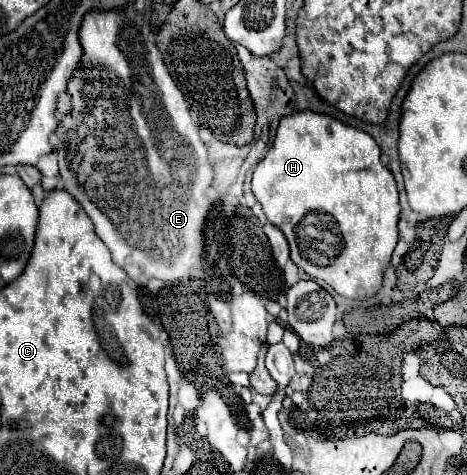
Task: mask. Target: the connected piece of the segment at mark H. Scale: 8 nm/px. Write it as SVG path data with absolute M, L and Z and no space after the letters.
M300 110L300 112L294 112L290 116L284 116L284 118L280 118L272 148L268 150L266 158L254 170L252 190L254 190L254 196L258 198L258 202L262 204L262 210L266 214L266 218L284 232L284 236L290 244L290 258L310 278L324 280L328 286L332 286L338 294L342 294L346 298L368 298L368 296L378 292L378 284L382 280L382 274L384 274L386 266L390 264L390 258L392 258L392 252L394 252L394 246L396 246L396 240L398 240L396 224L398 224L400 204L398 204L398 190L396 190L394 176L382 164L382 154L378 150L378 144L374 142L374 138L370 138L370 134L354 130L352 126L346 126L344 122L332 118L330 114L320 114L320 112L312 112L312 110Z

